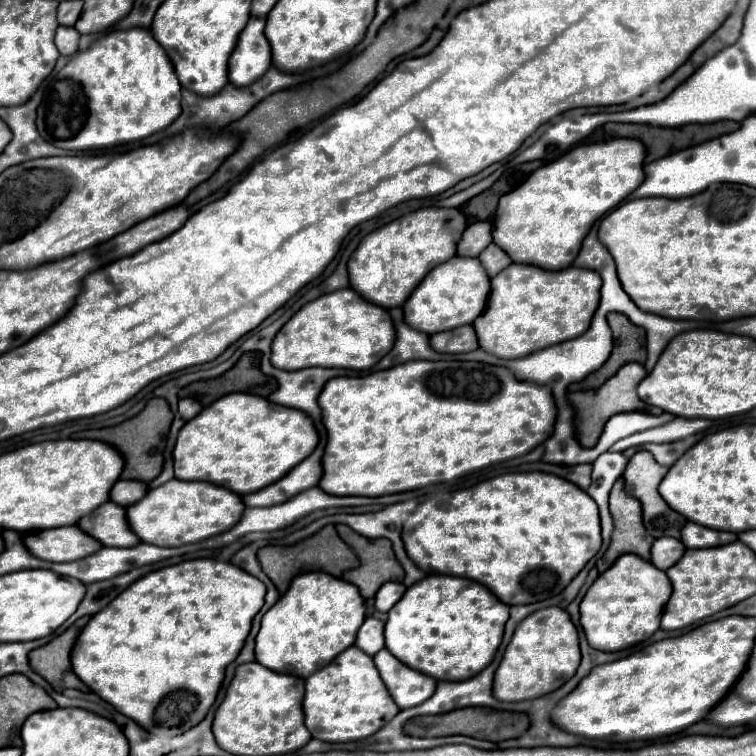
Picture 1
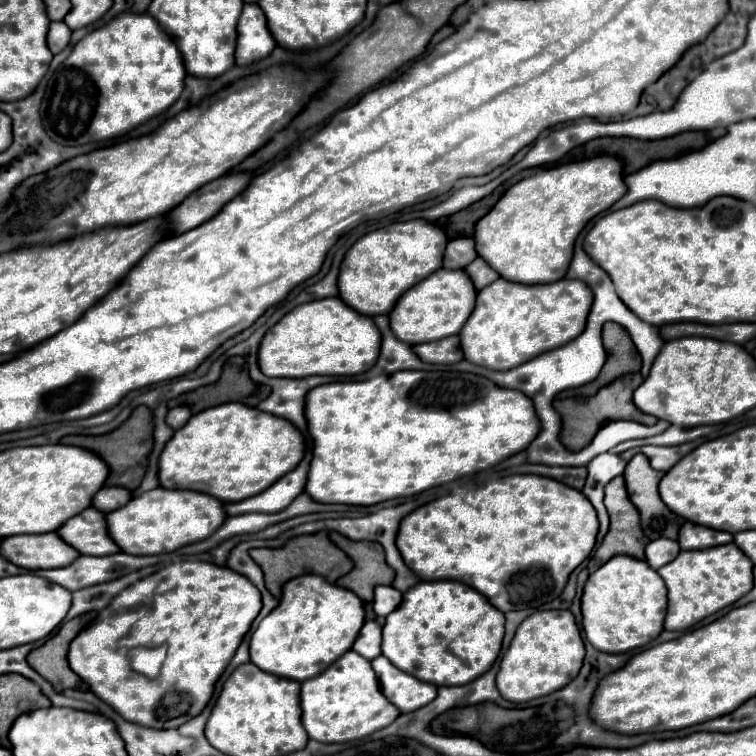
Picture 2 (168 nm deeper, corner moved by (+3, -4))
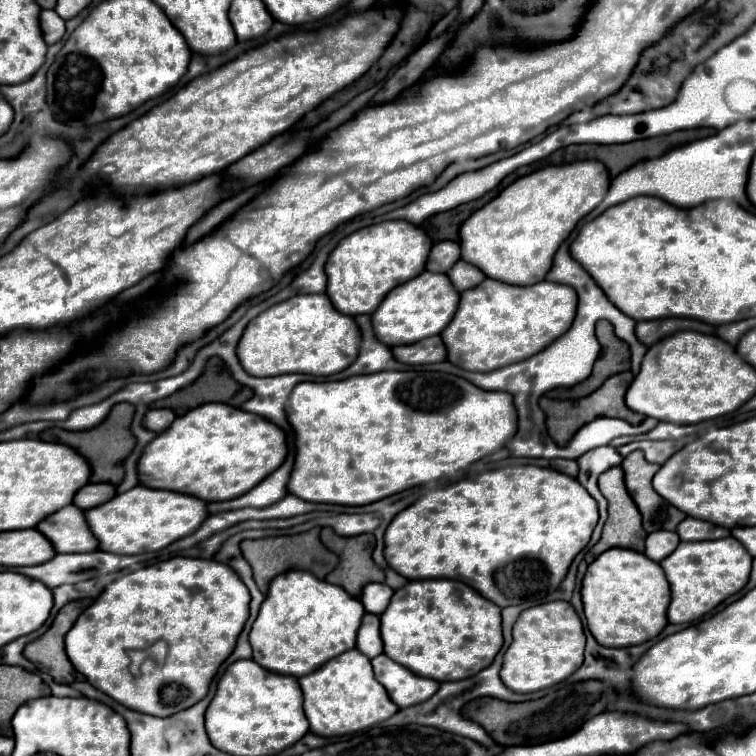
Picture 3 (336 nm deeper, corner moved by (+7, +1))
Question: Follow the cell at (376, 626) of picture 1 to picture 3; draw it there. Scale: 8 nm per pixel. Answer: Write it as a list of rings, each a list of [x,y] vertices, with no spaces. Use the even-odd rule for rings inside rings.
[[[364,614],[362,626],[358,630],[356,648],[368,658],[376,658],[382,654],[382,638],[380,638],[380,618],[376,614]]]

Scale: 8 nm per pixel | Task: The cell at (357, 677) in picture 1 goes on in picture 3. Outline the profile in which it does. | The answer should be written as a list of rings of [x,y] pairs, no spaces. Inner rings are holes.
[[[356,648],[332,658],[316,672],[302,676],[300,686],[304,692],[304,712],[310,722],[310,732],[318,736],[330,738],[364,731],[398,712],[398,706],[388,698],[384,686],[376,682],[370,658]],[[358,700],[362,700],[362,706],[356,706]]]

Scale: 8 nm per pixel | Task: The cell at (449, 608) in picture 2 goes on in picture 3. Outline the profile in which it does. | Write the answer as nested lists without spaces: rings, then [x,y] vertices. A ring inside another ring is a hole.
[[[412,580],[394,592],[382,620],[384,654],[436,682],[464,680],[488,668],[502,648],[500,606],[458,580]]]

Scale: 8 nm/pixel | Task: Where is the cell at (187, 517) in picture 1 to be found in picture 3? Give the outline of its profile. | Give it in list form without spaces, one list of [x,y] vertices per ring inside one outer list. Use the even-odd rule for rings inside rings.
[[[134,486],[112,500],[84,512],[88,528],[98,540],[98,550],[112,554],[140,554],[166,548],[170,542],[192,534],[208,516],[206,504],[188,494]]]

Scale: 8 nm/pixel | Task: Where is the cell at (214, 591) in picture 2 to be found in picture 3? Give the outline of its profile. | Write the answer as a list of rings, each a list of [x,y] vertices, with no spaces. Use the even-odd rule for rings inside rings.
[[[176,556],[110,582],[94,604],[78,616],[76,624],[66,634],[66,654],[74,668],[84,674],[94,688],[100,688],[132,710],[164,718],[194,706],[208,694],[212,678],[216,676],[220,664],[232,654],[236,638],[248,620],[248,604],[248,588],[230,566],[216,560]],[[156,640],[166,640],[168,644],[168,656],[162,668],[156,668],[156,680],[134,678],[128,672],[126,648],[150,648]]]

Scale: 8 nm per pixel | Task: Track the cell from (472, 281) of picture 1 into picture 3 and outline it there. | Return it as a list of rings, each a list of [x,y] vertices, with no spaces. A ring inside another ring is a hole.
[[[422,272],[420,276],[396,286],[386,294],[384,302],[370,316],[374,336],[390,348],[400,344],[414,344],[422,338],[436,336],[452,320],[458,300],[460,300],[460,294],[456,294],[456,290],[448,286],[448,278],[444,278],[444,274]]]

